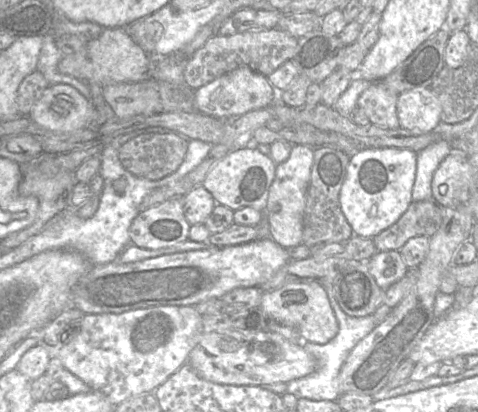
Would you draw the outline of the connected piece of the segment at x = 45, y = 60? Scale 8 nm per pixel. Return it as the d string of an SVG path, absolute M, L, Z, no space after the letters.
M49 33L43 35L42 46L35 70L39 70L44 75L49 86L59 83L69 84L90 100L91 91L86 82L73 76L63 74L58 70L58 63L62 56L53 35Z

